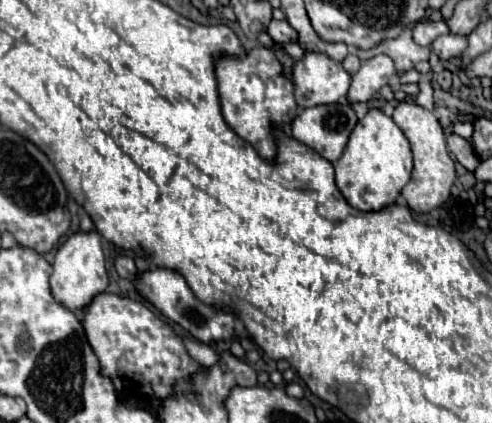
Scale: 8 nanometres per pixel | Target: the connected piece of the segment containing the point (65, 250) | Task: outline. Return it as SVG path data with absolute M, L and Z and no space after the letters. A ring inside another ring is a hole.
M97 231L71 235L57 251L53 273L51 273L51 293L59 305L73 311L79 319L87 315L89 305L109 287L109 277L105 271L105 255L101 249L101 237Z

